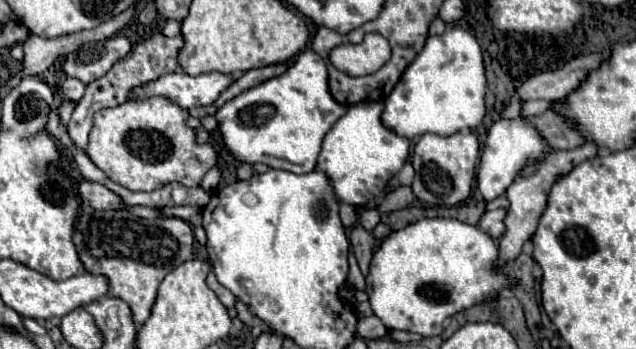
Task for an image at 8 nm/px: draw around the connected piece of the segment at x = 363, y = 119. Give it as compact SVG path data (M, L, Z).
M382 103L352 105L346 111L346 115L342 115L334 123L334 127L328 131L328 135L324 137L324 143L322 143L322 151L320 151L316 167L322 169L332 179L336 197L350 205L362 205L362 203L374 199L386 187L386 183L400 171L400 167L404 165L404 161L408 159L408 153L410 153L410 141L396 135L394 131L386 129L380 121L380 113L382 113Z

